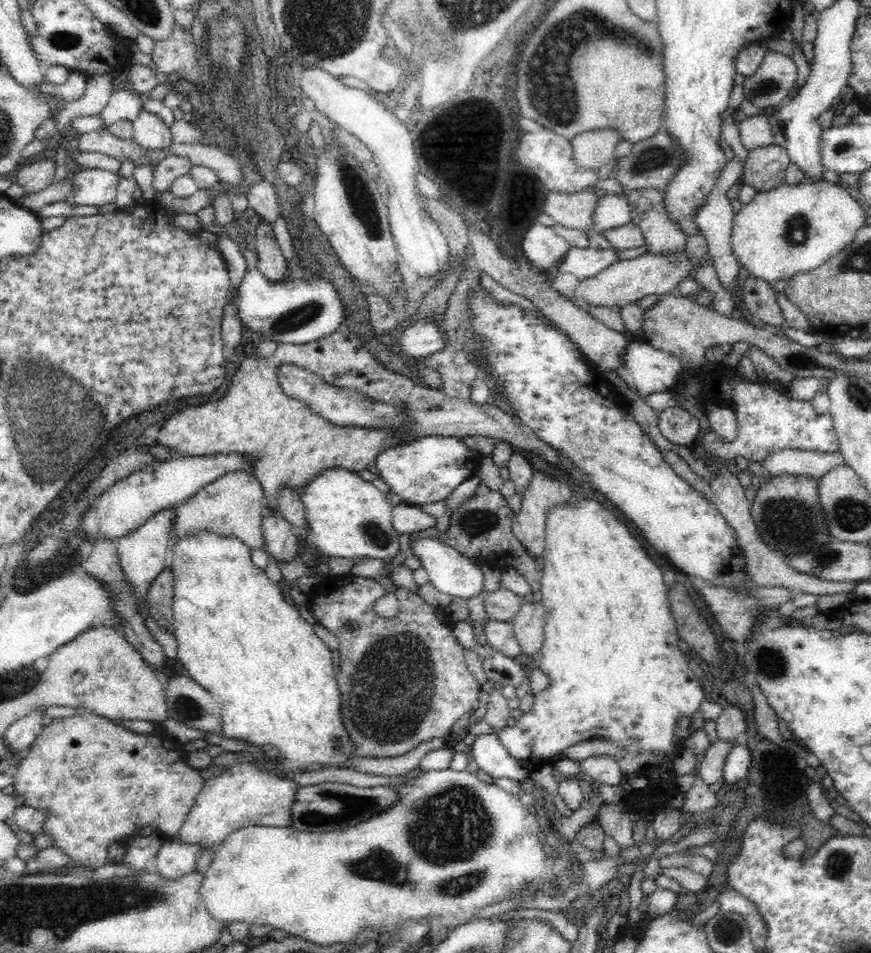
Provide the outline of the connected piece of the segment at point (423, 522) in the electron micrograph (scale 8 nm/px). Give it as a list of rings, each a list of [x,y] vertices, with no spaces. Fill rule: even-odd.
[[[405,504],[393,507],[391,520],[393,534],[402,535],[416,534],[420,530],[426,530],[430,526],[435,526],[434,518],[420,509],[420,506]]]

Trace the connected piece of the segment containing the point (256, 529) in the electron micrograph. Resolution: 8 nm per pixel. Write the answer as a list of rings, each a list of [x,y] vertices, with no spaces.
[[[229,472],[207,484],[186,502],[174,508],[170,542],[175,543],[182,537],[189,537],[200,531],[210,531],[224,537],[234,537],[248,548],[264,547],[262,525],[265,507],[262,504],[264,504],[262,486],[252,473]]]

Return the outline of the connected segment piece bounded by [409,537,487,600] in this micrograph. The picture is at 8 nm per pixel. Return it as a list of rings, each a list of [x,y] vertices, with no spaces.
[[[424,537],[423,539],[415,539],[411,545],[411,552],[418,556],[422,566],[427,570],[429,575],[429,582],[436,587],[442,594],[449,594],[456,598],[463,598],[466,600],[473,599],[481,594],[486,594],[485,578],[477,564],[471,559],[464,557],[460,551],[444,545],[438,539],[430,539]]]

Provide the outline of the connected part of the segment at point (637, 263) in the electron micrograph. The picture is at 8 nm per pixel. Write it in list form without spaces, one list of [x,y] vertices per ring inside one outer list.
[[[684,250],[677,255],[644,255],[625,261],[614,261],[608,268],[584,279],[576,287],[575,296],[590,308],[622,308],[650,295],[666,296],[680,280],[694,273],[694,267]]]

